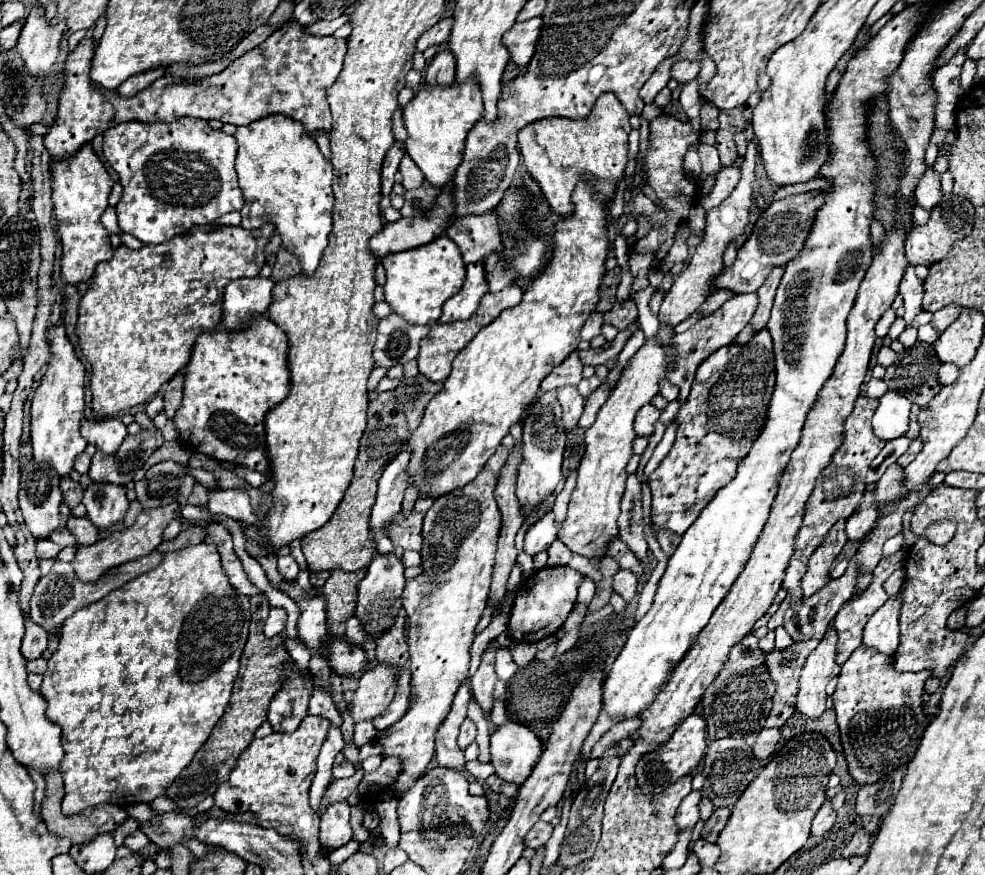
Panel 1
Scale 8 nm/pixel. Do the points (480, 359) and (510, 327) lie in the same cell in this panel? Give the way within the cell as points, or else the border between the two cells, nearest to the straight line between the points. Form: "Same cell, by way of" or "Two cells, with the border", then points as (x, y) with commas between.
Same cell, by way of (494, 341)

